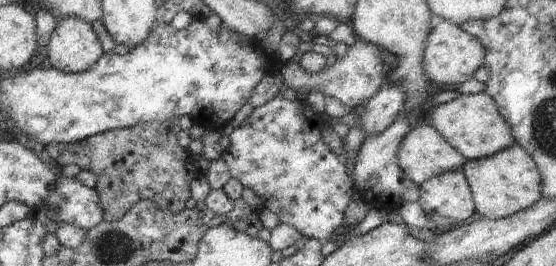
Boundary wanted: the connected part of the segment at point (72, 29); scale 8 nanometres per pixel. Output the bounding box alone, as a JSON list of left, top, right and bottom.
[46,17,105,73]

